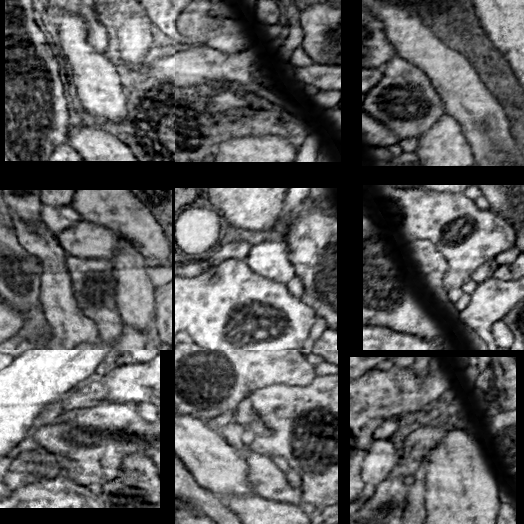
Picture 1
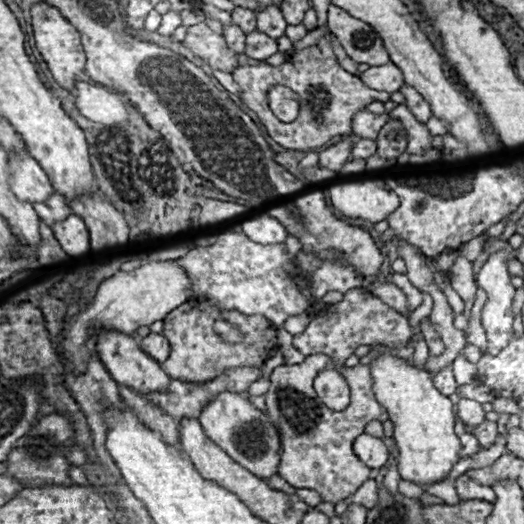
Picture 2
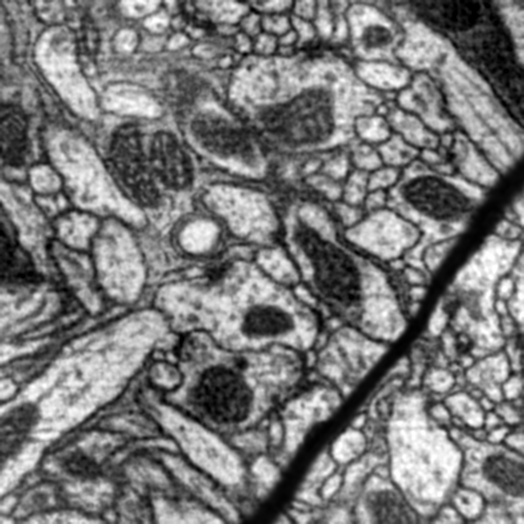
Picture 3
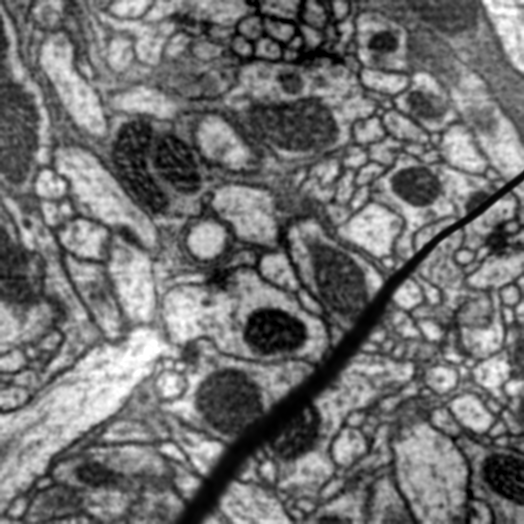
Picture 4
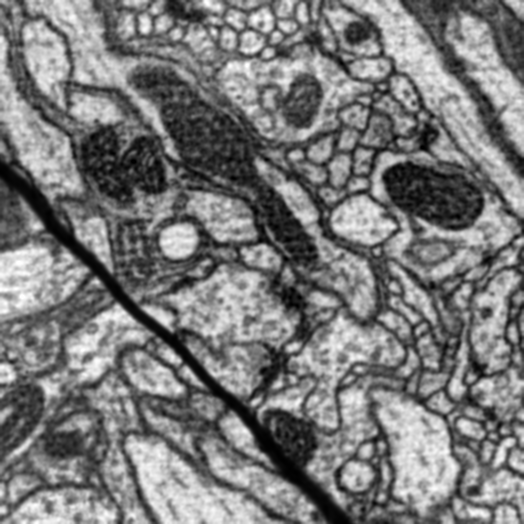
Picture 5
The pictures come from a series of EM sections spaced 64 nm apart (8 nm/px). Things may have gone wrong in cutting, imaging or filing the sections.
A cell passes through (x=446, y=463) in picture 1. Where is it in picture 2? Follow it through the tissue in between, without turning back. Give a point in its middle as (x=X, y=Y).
(x=424, y=418)

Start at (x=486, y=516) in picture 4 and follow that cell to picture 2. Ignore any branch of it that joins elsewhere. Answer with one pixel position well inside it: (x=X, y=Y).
(x=466, y=489)

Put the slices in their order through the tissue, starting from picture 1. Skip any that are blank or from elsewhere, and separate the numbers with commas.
1, 4, 3, 5, 2

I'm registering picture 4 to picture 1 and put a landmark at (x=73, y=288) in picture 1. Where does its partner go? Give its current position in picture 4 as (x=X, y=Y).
(x=78, y=292)

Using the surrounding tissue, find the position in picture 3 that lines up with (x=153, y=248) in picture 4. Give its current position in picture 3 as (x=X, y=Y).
(x=147, y=242)

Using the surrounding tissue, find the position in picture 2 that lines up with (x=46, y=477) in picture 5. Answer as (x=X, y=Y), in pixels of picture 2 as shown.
(x=32, y=479)

